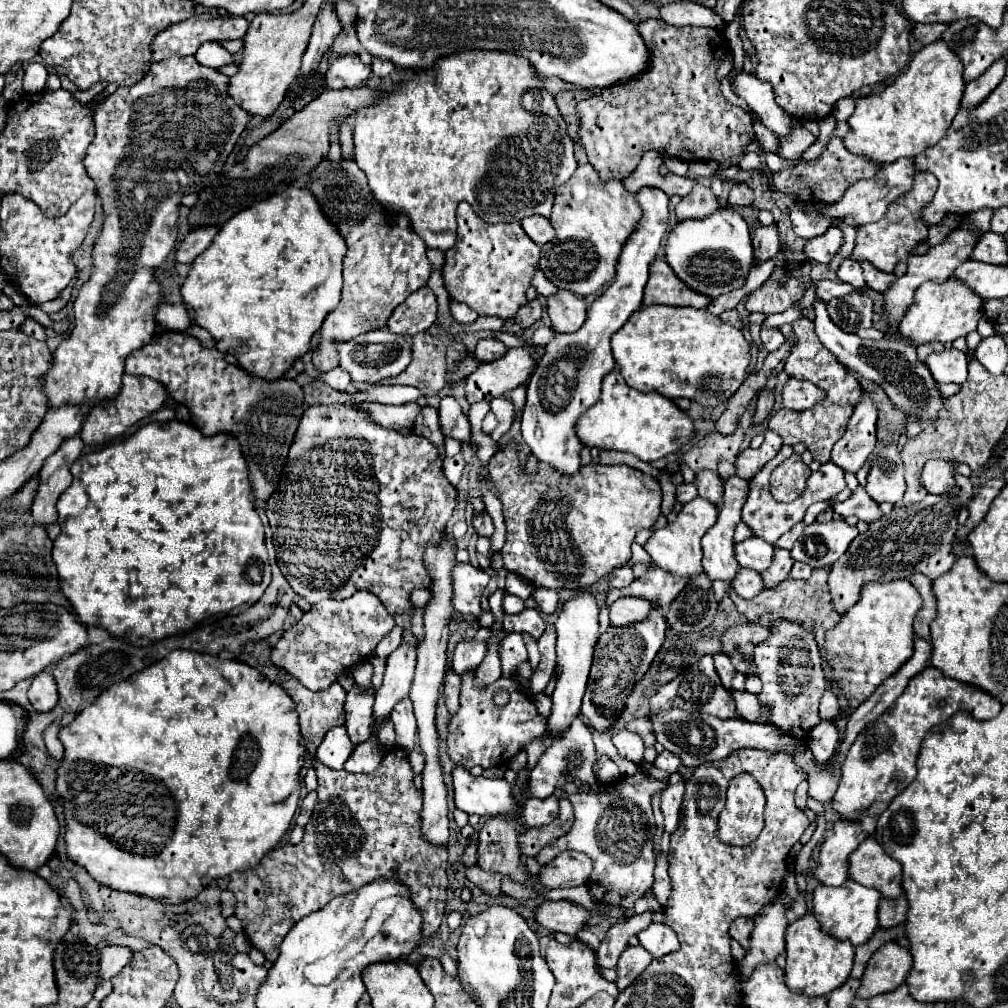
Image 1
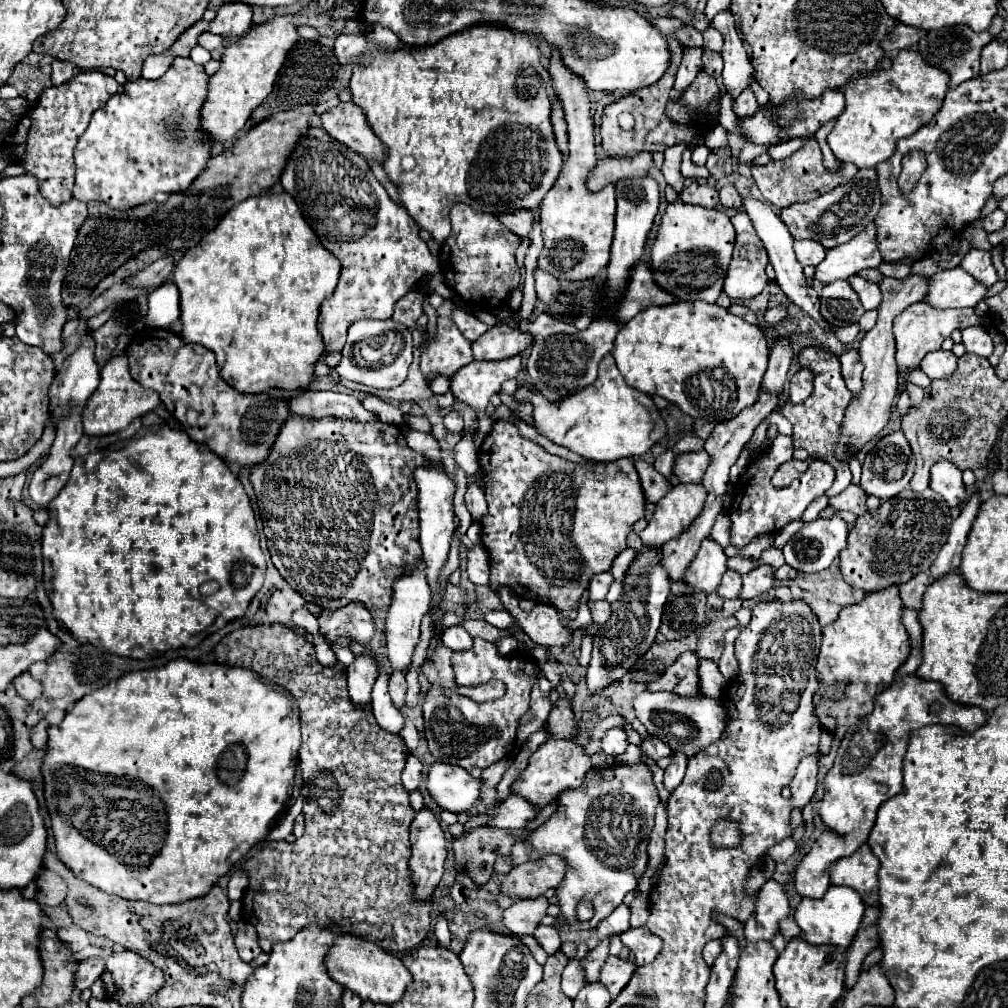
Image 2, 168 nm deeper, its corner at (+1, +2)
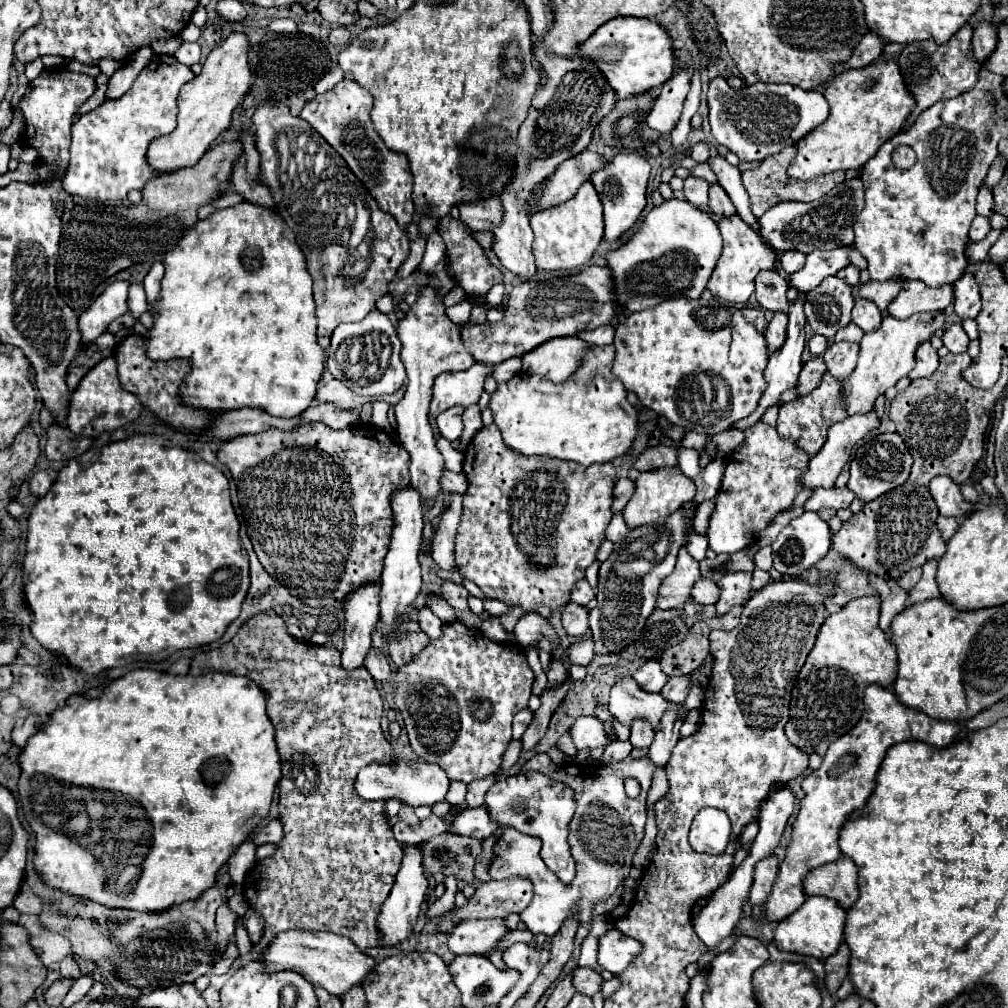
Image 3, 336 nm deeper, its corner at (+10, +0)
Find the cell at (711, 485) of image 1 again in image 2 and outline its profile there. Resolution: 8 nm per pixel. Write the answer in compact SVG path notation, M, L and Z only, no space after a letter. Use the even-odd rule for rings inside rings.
M706 450L698 452L688 452L688 454L678 454L674 460L674 476L680 478L680 482L700 482L702 474L708 466L708 454Z

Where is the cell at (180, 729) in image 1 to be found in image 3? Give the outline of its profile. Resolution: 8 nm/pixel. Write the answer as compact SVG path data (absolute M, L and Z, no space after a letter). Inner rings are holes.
M133 670L125 676L108 682L105 687L92 688L84 694L77 694L67 700L67 706L55 710L51 720L29 738L23 748L21 762L21 778L19 778L19 794L23 802L25 820L35 832L35 870L43 878L43 882L51 888L63 890L71 896L89 898L93 902L105 904L109 908L131 908L139 912L161 912L185 900L197 900L207 888L215 884L217 870L229 860L229 856L239 848L241 842L249 838L263 818L267 818L275 788L281 778L281 762L279 762L273 722L267 716L265 692L253 684L249 678L233 676L233 674L201 674L201 676L173 676L157 670ZM135 866L141 868L141 874L123 874L125 868Z

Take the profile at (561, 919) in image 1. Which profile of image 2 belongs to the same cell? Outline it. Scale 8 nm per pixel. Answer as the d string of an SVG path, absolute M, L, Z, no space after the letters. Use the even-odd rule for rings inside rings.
M546 898L514 902L510 908L504 910L502 924L518 936L532 936L540 920L546 916L546 908L548 908Z

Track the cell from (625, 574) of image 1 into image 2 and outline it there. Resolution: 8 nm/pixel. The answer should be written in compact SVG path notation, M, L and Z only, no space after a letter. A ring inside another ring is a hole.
M608 572L596 574L594 578L590 578L588 598L590 598L590 600L604 600L610 584L612 584L612 574L608 574Z

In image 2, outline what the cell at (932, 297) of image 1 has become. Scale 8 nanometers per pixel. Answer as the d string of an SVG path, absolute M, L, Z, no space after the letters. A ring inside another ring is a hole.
M918 302L906 308L902 314L898 314L892 328L896 338L898 372L914 370L928 352L940 350L940 344L952 334L952 330L964 330L968 326L980 326L980 324L982 318L974 310L934 310L932 306L926 306L926 302Z

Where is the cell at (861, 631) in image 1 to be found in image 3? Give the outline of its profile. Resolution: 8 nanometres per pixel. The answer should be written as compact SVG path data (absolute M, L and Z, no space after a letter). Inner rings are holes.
M865 596L851 600L841 608L839 612L827 616L823 626L819 628L817 642L807 656L805 666L801 668L797 682L791 692L791 718L785 726L787 738L811 754L813 750L825 756L827 748L831 742L835 742L841 734L849 732L861 718L863 712L863 690L869 684L881 684L881 686L891 686L897 676L897 650L895 646L885 638L883 630L879 628L879 610L881 610L881 598L879 596Z

